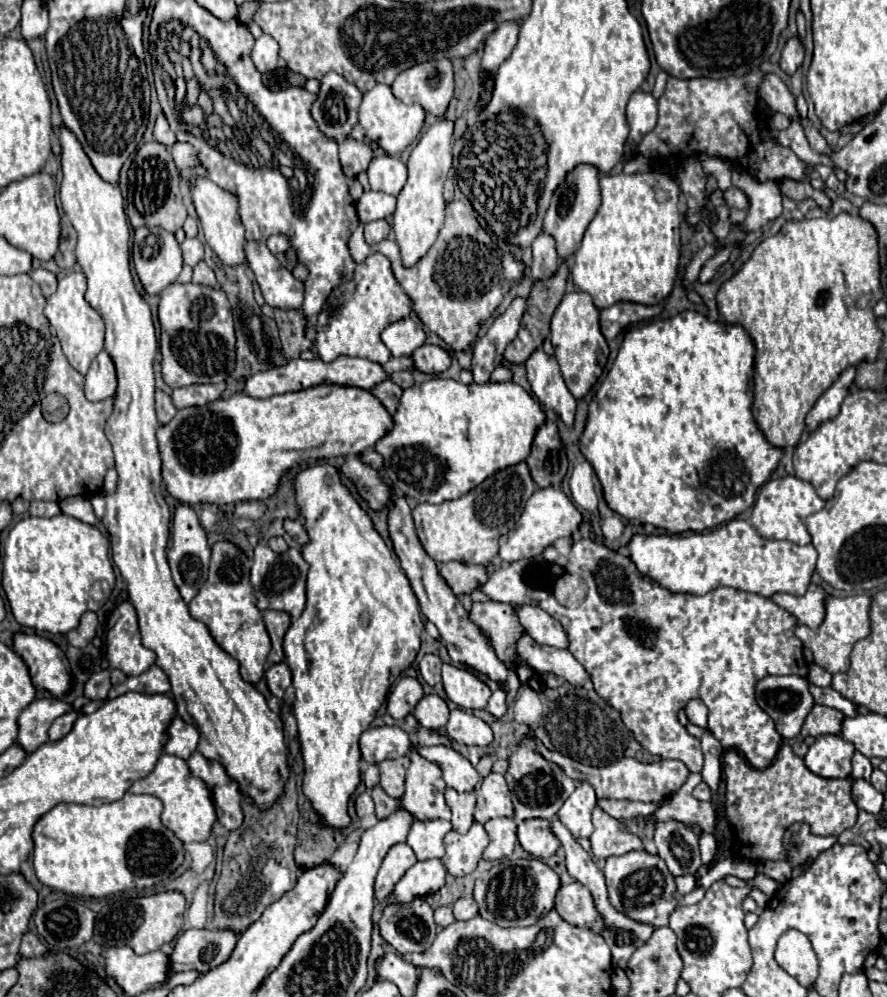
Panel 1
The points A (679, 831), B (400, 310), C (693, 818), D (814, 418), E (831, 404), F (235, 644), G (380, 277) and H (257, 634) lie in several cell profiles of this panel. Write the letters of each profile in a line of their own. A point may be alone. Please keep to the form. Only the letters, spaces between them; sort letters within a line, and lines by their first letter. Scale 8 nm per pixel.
A
B G
C
D E
F H

